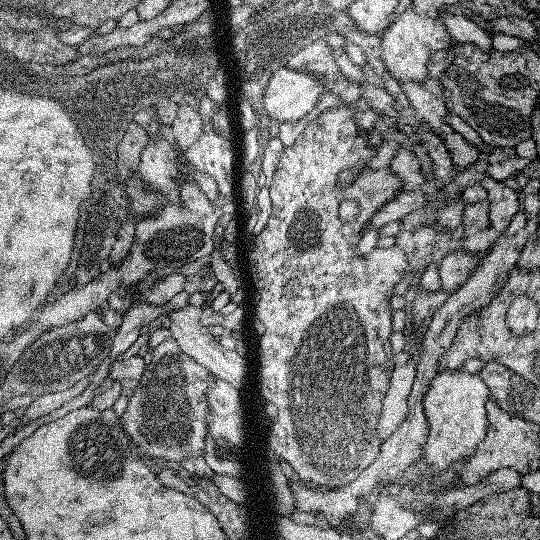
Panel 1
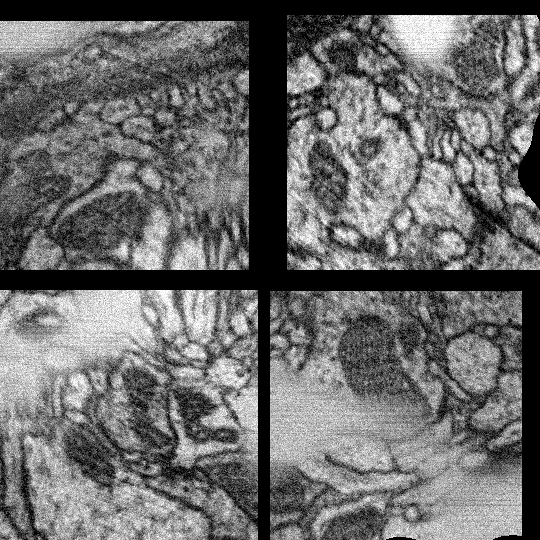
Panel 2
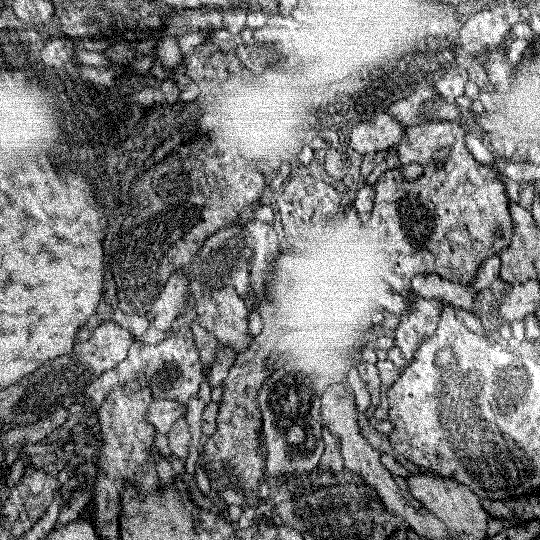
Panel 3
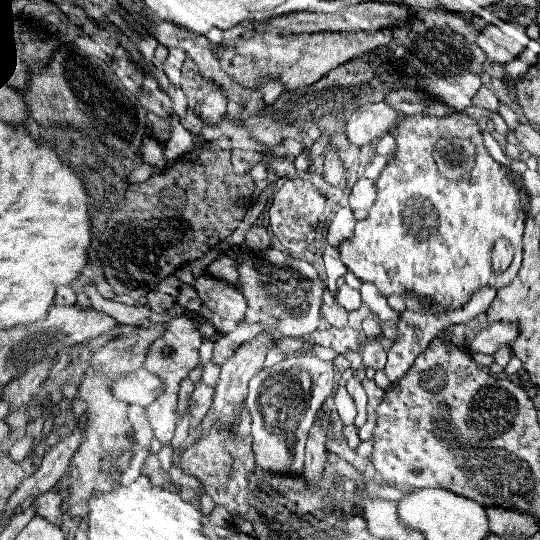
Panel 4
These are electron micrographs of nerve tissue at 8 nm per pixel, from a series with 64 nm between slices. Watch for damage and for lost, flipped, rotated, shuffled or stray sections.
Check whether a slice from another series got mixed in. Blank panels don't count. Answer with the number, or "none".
none

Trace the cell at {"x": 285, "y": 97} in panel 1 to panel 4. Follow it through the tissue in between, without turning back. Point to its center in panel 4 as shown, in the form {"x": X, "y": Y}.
{"x": 369, "y": 123}

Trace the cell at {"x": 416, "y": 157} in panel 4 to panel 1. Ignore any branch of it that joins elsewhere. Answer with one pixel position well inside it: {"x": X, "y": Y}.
{"x": 323, "y": 354}

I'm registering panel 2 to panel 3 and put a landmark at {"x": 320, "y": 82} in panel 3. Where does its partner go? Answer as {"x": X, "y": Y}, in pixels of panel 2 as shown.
{"x": 188, "y": 34}

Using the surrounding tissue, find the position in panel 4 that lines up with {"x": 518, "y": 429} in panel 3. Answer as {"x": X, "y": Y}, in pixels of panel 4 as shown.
{"x": 508, "y": 439}

